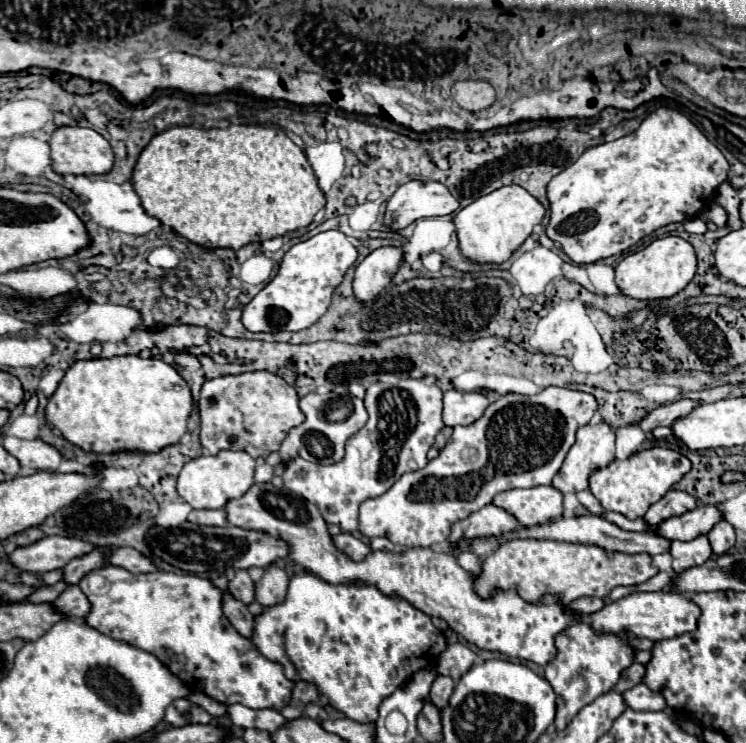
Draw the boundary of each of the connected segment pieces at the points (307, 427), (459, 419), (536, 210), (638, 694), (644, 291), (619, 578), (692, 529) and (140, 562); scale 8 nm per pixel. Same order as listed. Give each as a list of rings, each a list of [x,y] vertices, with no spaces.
[[[308,392],[306,396],[300,398],[300,408],[306,414],[306,420],[300,426],[294,426],[284,442],[280,444],[280,458],[282,462],[288,462],[296,456],[310,460],[310,462],[318,462],[318,464],[334,464],[340,462],[344,458],[344,444],[346,440],[356,434],[364,422],[368,420],[364,402],[352,394],[346,396],[338,396],[338,394],[316,394],[316,392]]]
[[[448,390],[448,392],[444,392],[442,420],[446,426],[472,424],[476,418],[480,418],[480,414],[484,414],[488,404],[490,402],[482,392]]]
[[[518,184],[502,186],[486,196],[476,198],[472,204],[464,206],[454,214],[460,250],[472,262],[500,264],[508,260],[512,252],[532,234],[534,226],[542,222],[544,214],[546,214],[544,206],[522,186]]]
[[[642,682],[622,692],[622,698],[624,704],[632,710],[666,710],[664,698],[660,698],[660,694],[652,694],[652,690],[648,690],[648,686],[644,686]]]
[[[680,236],[656,238],[644,250],[624,256],[616,266],[616,284],[622,294],[638,300],[656,300],[678,294],[696,274],[696,254],[690,242]]]
[[[516,540],[506,542],[492,556],[482,560],[480,572],[474,574],[474,592],[480,598],[490,598],[492,590],[516,588],[526,602],[538,602],[546,592],[554,592],[564,604],[580,596],[604,598],[616,586],[630,586],[646,582],[658,574],[652,566],[650,554],[624,554],[606,552],[600,546],[570,544],[570,542],[540,542],[540,540]]]
[[[700,504],[694,510],[688,510],[686,514],[672,516],[658,524],[656,534],[668,538],[668,540],[692,540],[700,534],[708,534],[716,522],[724,518],[722,510],[714,504]]]
[[[118,548],[116,554],[112,554],[112,562],[108,564],[116,564],[122,566],[126,570],[130,570],[132,574],[148,574],[148,572],[156,572],[158,566],[144,554],[140,554],[134,548]]]

